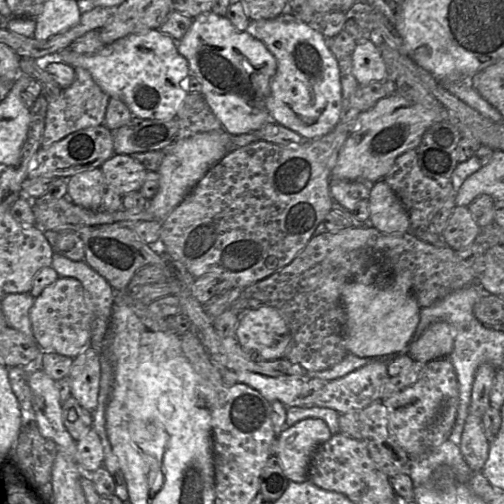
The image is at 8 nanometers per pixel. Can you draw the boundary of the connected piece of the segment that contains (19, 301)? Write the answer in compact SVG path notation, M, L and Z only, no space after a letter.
M30 292L12 293L1 299L2 310L7 325L35 338L32 329L30 312L35 297Z

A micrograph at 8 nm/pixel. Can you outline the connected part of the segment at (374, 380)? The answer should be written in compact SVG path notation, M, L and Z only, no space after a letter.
M372 359L367 365L358 368L347 375L327 381L324 386L306 397L296 399L292 405L297 406L301 402L305 407L326 407L337 412L347 413L349 411L360 411L381 398L381 390L389 378L388 363L382 359Z

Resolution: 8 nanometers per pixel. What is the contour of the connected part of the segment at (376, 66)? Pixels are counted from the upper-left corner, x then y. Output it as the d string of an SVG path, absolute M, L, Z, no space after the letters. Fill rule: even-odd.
M369 39L359 40L352 53L352 70L358 85L383 82L387 66L379 47Z

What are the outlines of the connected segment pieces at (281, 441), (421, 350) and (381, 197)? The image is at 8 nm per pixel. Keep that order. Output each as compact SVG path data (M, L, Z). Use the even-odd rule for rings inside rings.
M319 418L303 419L279 434L276 456L289 481L302 483L309 480L312 454L331 436L327 424Z
M447 322L432 323L423 334L410 342L408 354L414 361L428 364L447 358L454 347L454 330Z
M383 180L376 181L369 196L369 225L389 235L402 235L411 229L408 213L400 199Z

